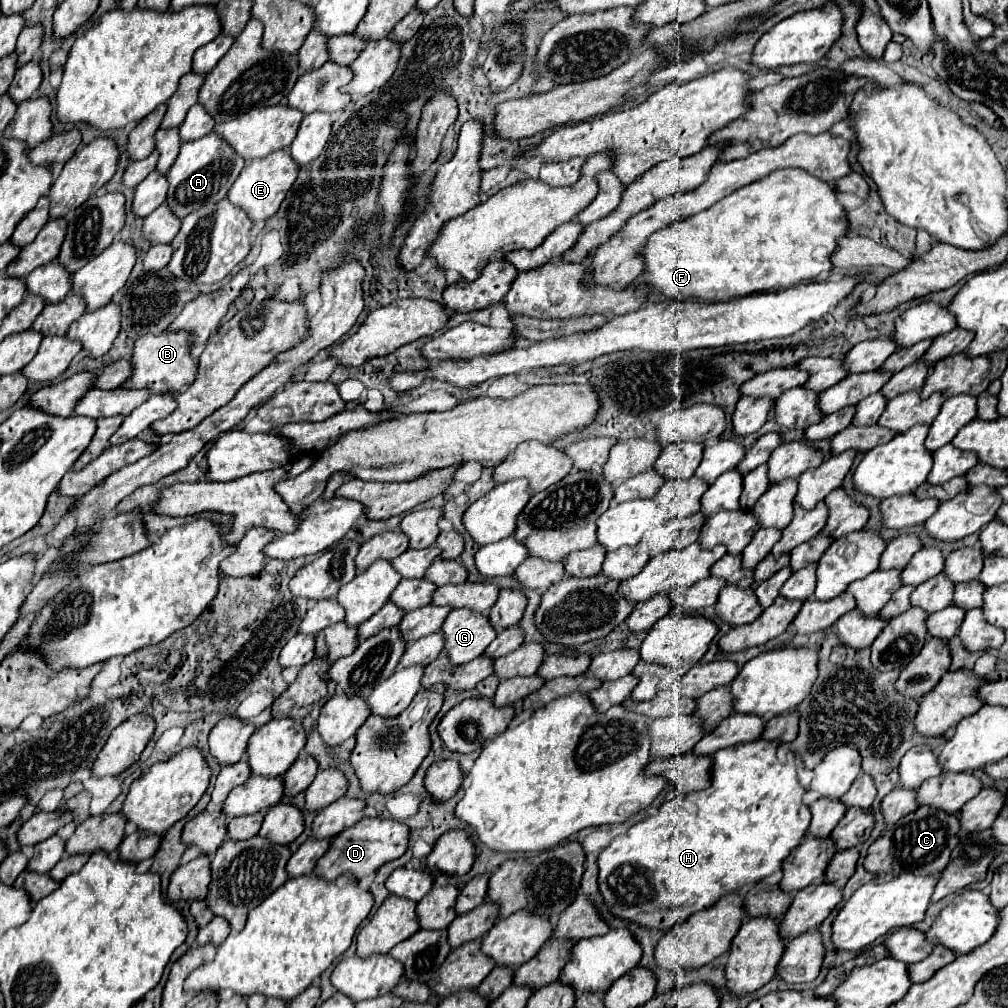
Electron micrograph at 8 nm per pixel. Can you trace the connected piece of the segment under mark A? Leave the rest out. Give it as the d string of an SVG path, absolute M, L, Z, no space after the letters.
M210 132L200 140L182 144L178 158L174 160L172 168L166 172L168 208L174 212L176 218L182 220L188 214L196 212L198 208L202 208L204 204L220 202L226 196L228 188L234 184L236 176L242 172L242 168L244 168L244 160L240 160L240 156L236 156L236 152L228 148L228 144L220 142L220 136L216 136L214 132Z

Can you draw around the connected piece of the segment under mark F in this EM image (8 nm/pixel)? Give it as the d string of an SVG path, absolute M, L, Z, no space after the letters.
M802 168L776 170L764 180L738 188L708 210L654 232L644 248L644 282L660 288L674 300L702 298L704 302L720 302L752 292L788 288L800 280L816 280L820 274L830 274L834 268L830 256L836 250L838 238L848 232L846 210L836 194L832 184L814 178Z

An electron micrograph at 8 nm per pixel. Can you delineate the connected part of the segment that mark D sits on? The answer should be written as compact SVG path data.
M364 818L360 822L356 822L352 828L342 830L340 834L336 834L330 840L330 846L326 850L326 854L318 860L318 864L314 866L316 876L320 876L322 880L336 880L344 874L352 874L356 876L356 880L374 874L380 866L384 866L390 860L400 858L406 848L408 848L408 826L396 820L384 820L384 818Z

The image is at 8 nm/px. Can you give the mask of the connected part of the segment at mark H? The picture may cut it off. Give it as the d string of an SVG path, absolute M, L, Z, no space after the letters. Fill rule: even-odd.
M766 740L718 750L712 756L710 788L686 794L684 798L666 800L656 816L646 818L616 836L598 856L598 888L610 914L650 930L666 932L688 920L694 912L714 906L722 896L778 872L784 858L788 858L790 850L796 848L806 834L810 810L802 804L806 788L798 782L794 754L788 752L786 760L780 762L776 750L778 744Z

